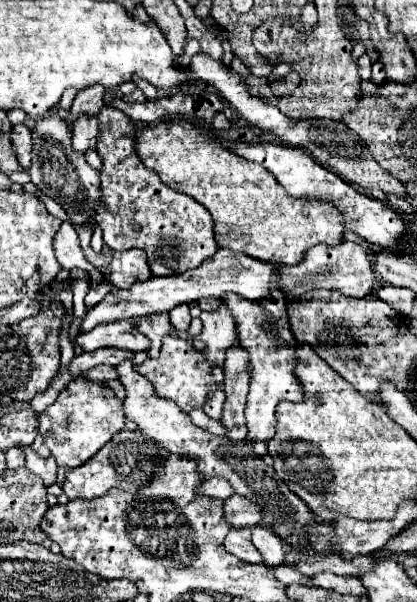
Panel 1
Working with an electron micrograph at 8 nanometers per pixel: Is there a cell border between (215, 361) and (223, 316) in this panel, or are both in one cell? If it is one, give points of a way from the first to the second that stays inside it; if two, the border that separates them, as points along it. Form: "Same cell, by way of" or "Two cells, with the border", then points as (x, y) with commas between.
Same cell, by way of (213, 357)

